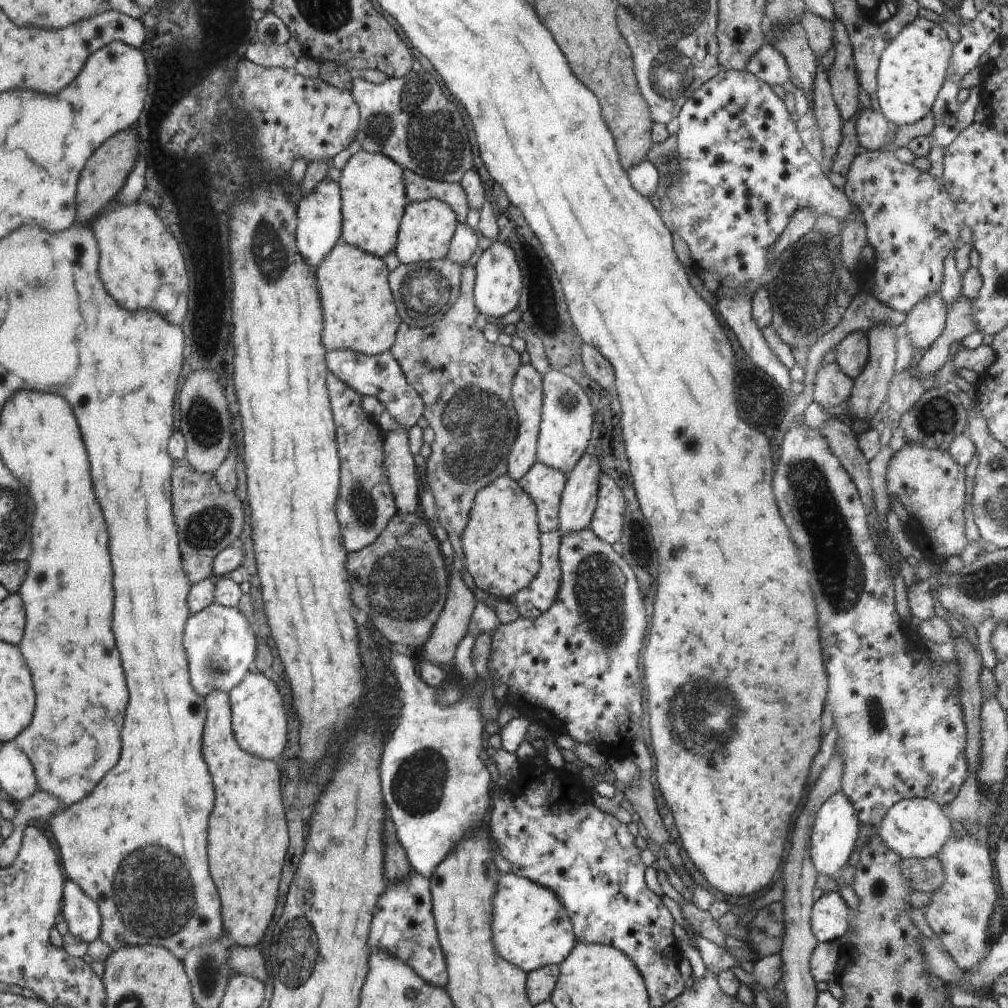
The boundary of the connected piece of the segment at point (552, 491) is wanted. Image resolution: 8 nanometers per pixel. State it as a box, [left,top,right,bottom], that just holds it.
[520,462,568,533]

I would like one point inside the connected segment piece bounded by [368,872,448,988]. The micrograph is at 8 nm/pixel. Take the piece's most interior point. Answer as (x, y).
(403, 924)

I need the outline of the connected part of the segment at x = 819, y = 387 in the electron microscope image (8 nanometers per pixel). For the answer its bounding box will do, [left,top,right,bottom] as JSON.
[813,362,856,410]

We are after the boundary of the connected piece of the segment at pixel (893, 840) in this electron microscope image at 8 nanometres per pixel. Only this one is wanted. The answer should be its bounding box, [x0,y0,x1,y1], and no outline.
[876,798,952,859]

